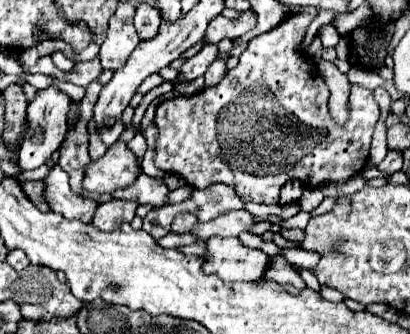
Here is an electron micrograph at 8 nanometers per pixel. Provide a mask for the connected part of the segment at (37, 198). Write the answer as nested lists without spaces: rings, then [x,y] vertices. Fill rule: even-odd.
[[[23,182],[23,190],[29,196],[29,200],[41,210],[49,212],[49,204],[45,200],[45,184],[43,182]]]

